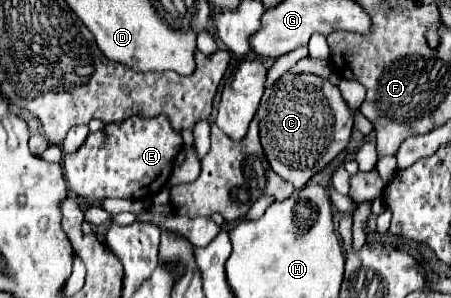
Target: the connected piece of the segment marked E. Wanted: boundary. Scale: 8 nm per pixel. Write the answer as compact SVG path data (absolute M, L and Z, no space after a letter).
M165 114L155 118L131 116L119 124L105 126L105 132L91 132L79 152L65 154L65 180L71 192L99 204L103 198L151 200L167 184L181 146L181 134L171 128Z

